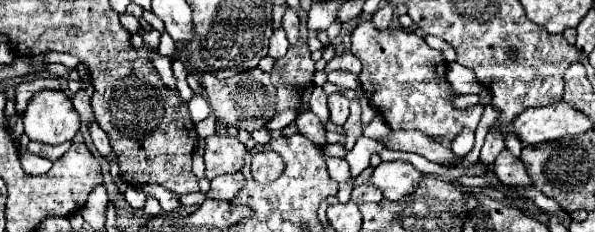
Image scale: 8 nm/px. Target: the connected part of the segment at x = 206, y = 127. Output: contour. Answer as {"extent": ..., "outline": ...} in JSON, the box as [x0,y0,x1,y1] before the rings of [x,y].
{"extent":[196,115,216,139],"outline":[[[208,115],[204,121],[196,123],[196,133],[198,133],[200,139],[206,139],[206,137],[214,135],[216,133],[216,119],[212,115]]]}

